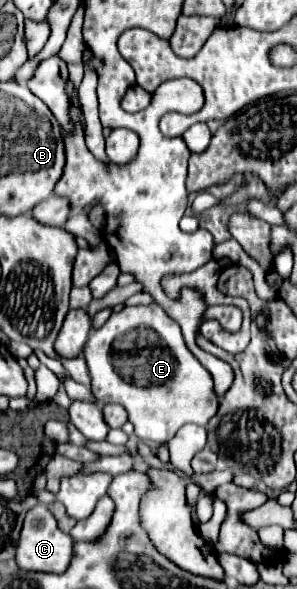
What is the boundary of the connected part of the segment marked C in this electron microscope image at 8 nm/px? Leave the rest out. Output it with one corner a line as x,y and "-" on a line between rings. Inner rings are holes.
44,504
34,506
26,518
24,526
20,530
20,538
16,544
16,562
20,570
34,570
34,572
64,572
70,564
72,556
72,538
58,530
54,516
48,512

